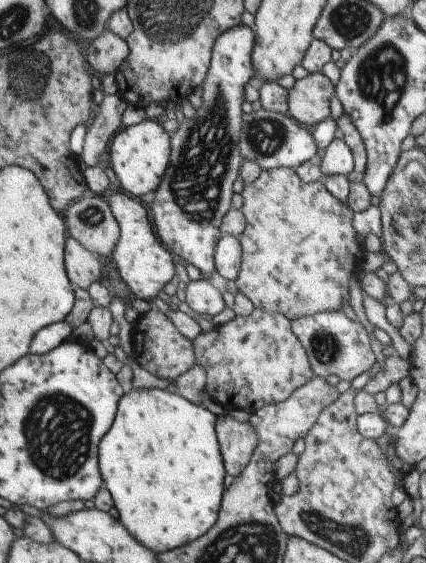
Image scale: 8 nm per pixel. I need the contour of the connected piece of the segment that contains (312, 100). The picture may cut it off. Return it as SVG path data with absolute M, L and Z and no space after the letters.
M315 72L308 73L302 79L297 80L297 85L289 91L290 115L293 116L301 125L312 128L327 119L329 115L329 95L333 93L333 85L329 91L329 78L324 74Z

